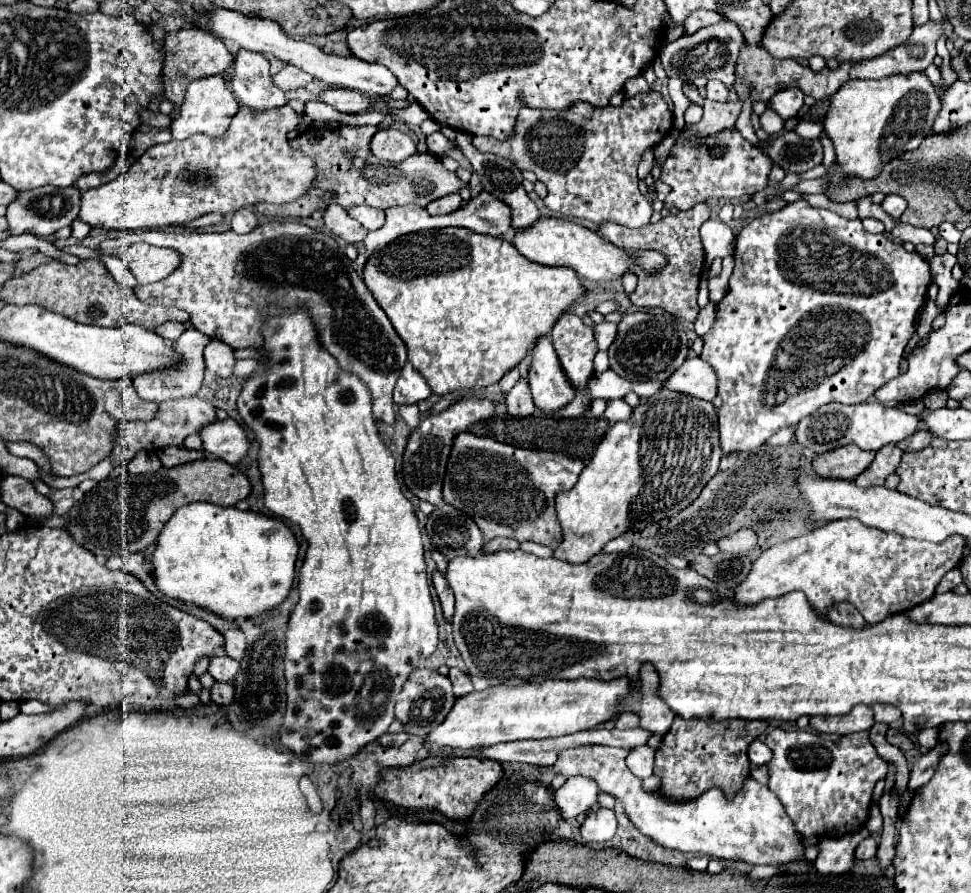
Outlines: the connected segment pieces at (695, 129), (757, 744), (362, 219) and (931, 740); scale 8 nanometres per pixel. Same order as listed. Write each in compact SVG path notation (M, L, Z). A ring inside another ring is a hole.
M738 98L736 102L714 102L714 100L706 100L704 102L704 116L698 124L694 126L686 126L684 128L684 138L696 138L696 142L700 142L700 138L720 132L724 128L732 128L736 118L742 112L742 100Z
M756 738L748 746L748 760L752 762L752 766L764 766L770 762L770 758L772 758L772 750L760 738Z
M356 206L356 208L350 208L348 214L352 218L356 218L362 226L366 226L368 230L376 230L384 224L384 212L376 210L376 208L368 208L368 206Z
M926 728L918 734L918 742L926 748L934 748L938 742L938 736L940 736L940 728Z

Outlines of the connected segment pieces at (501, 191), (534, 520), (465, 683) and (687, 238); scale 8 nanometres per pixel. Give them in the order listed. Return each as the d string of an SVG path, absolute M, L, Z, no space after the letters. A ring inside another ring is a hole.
M458 132L458 138L456 138L456 140L458 140L458 144L462 146L464 156L470 160L474 172L478 174L478 178L480 178L484 190L488 190L490 194L494 194L496 198L500 198L500 200L512 210L512 226L514 226L516 230L518 230L518 228L524 228L524 226L530 226L532 222L536 222L536 220L540 218L540 212L538 212L536 204L530 200L530 196L526 194L526 190L524 190L524 186L522 186L522 180L524 180L524 178L522 178L522 172L520 172L512 162L508 162L508 160L504 160L504 158L498 158L498 156L494 156L494 154L482 154L482 152L478 152L478 150L472 146L468 134Z
M460 432L452 442L452 454L446 466L444 502L464 510L482 530L484 542L490 542L496 536L506 536L518 542L532 540L532 542L554 548L562 540L560 524L554 510L554 496L558 490L570 490L576 484L582 468L584 468L584 462L580 458L566 456L562 452L516 448L504 442L498 442L494 438L474 436L472 432Z
M450 668L450 674L448 674L450 682L452 682L452 688L454 688L454 694L456 698L472 692L472 682L470 682L470 676L466 672L462 672L460 668Z
M698 204L688 212L678 212L669 215L656 223L649 223L638 230L630 230L612 222L600 224L600 234L612 242L614 246L620 246L628 252L636 250L658 250L668 258L668 266L656 274L656 278L648 278L648 274L642 274L638 288L630 294L630 300L638 308L662 308L672 316L684 318L694 322L698 316L698 284L700 284L700 272L704 266L704 246L700 242L700 226L710 218L710 208L706 204Z

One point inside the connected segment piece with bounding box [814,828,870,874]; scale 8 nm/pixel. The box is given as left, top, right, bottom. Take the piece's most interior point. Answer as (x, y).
(835, 855)

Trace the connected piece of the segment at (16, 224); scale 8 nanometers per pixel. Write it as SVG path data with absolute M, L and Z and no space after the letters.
M44 186L44 188L34 188L28 192L20 192L16 202L8 206L6 218L10 220L10 232L12 234L36 234L36 236L50 236L56 230L70 226L80 212L80 190L76 186L68 188L56 188L56 186Z

